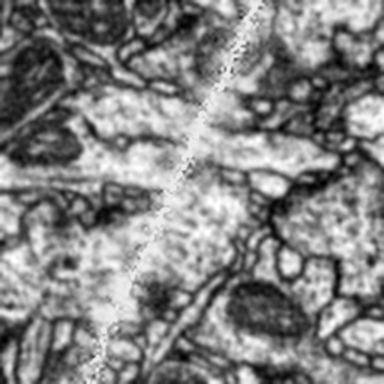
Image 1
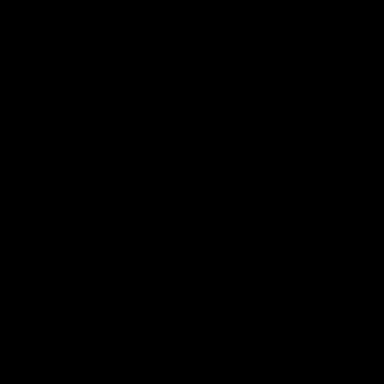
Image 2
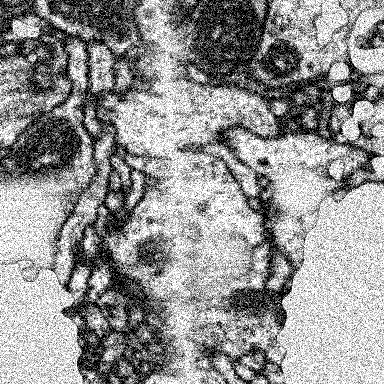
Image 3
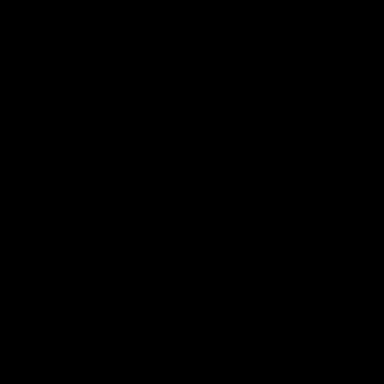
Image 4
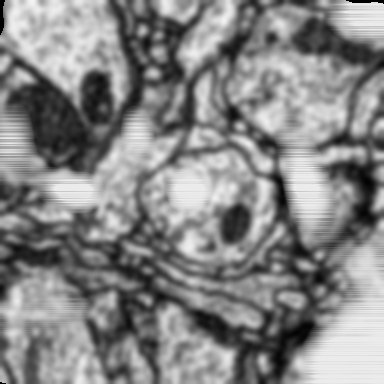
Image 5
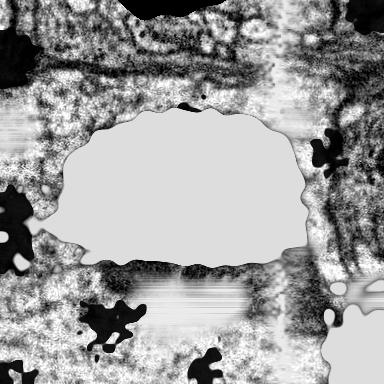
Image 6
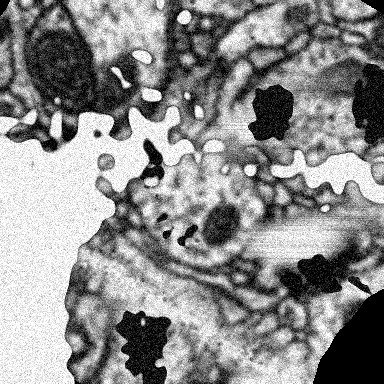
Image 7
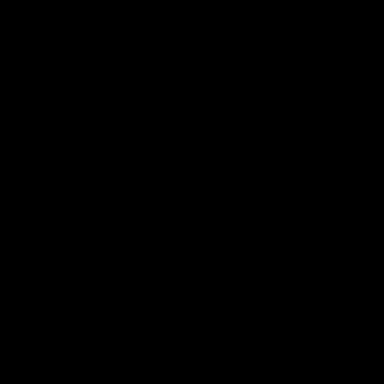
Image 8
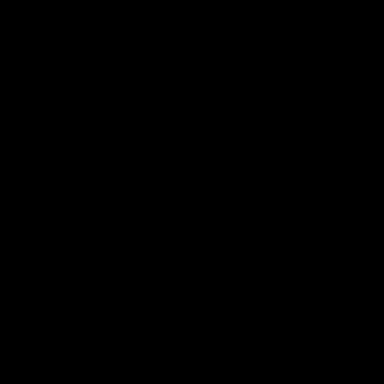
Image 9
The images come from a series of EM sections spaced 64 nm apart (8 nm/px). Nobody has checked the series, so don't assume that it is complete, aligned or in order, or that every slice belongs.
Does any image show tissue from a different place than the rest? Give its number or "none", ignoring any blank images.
6

